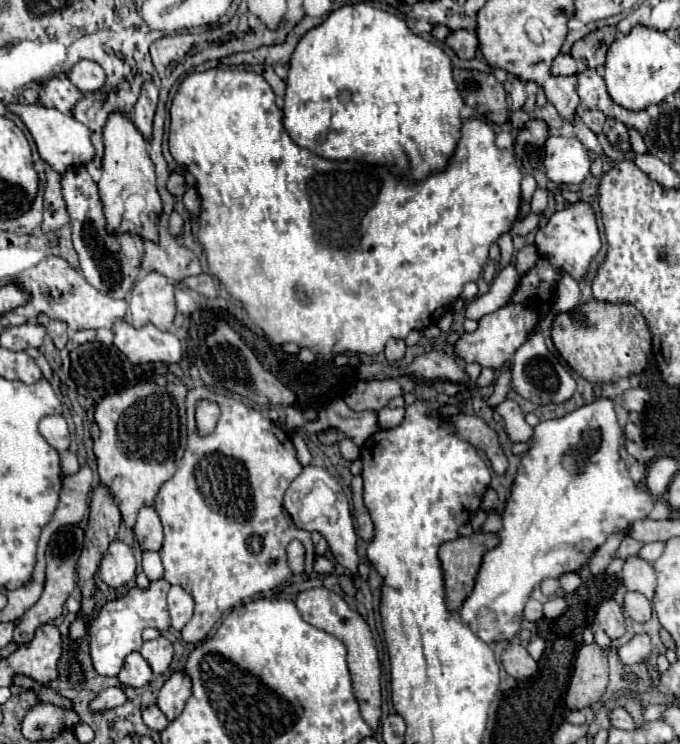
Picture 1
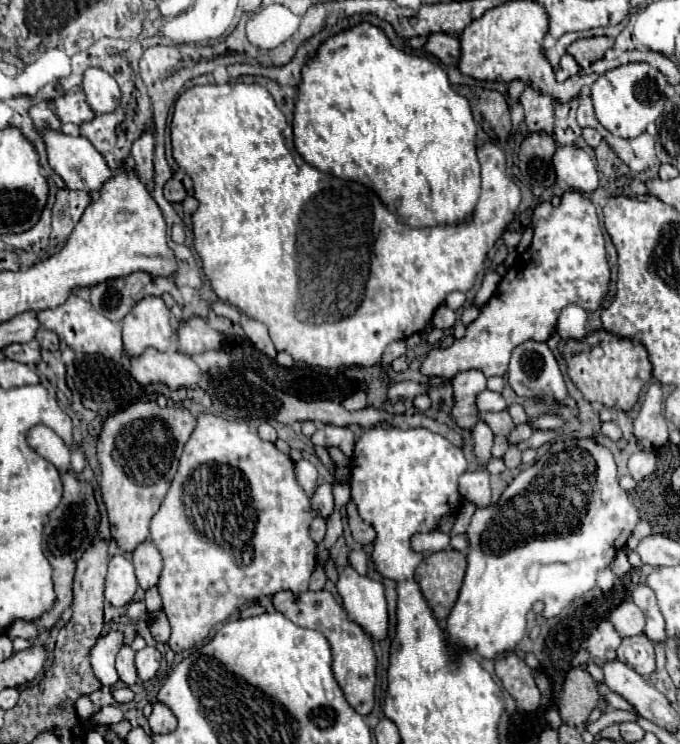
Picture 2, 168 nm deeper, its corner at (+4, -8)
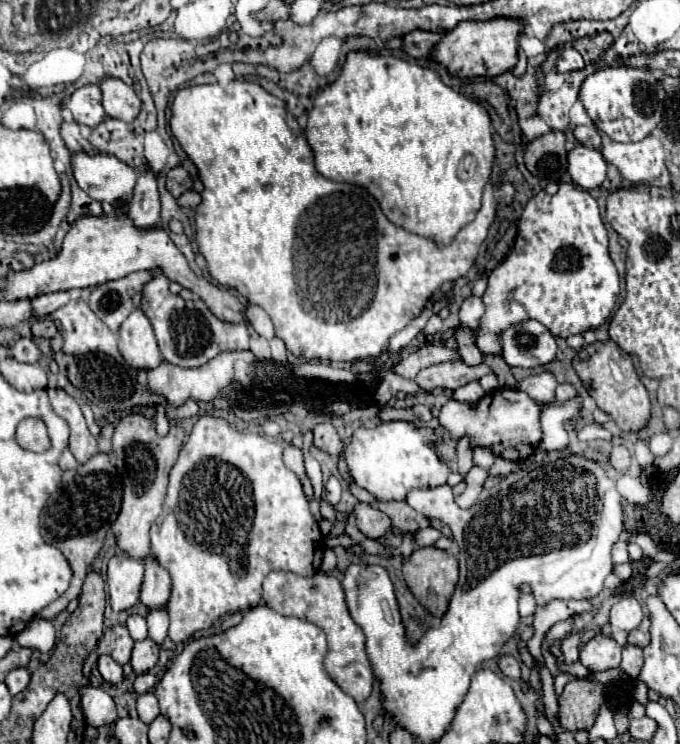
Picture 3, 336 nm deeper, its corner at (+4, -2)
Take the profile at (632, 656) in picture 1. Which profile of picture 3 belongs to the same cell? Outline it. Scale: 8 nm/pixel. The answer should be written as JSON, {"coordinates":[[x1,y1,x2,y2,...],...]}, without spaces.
{"coordinates":[[645,617,645,619,641,621,641,625,639,625,635,631,629,633,629,639,627,639,627,641,633,643,633,645,645,647,645,645,649,643,649,625,651,625,651,619]]}

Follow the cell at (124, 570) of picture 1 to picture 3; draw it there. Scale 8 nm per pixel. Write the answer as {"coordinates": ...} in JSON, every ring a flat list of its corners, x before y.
{"coordinates":[[115,555,109,561,107,585,109,603,113,611,127,611,139,601,139,591,143,585,143,563,125,555]]}

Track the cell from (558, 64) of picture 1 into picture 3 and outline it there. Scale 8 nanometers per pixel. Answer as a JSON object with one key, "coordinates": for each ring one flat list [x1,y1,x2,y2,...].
{"coordinates":[[567,43,565,49,559,53,559,59,557,59,557,71,559,71,559,73,567,73,567,71,583,69,583,67,585,67,583,57]]}

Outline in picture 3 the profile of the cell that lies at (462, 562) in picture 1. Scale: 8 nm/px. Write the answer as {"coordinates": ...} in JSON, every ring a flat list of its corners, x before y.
{"coordinates":[[423,547,423,549,417,549,413,551,405,561,403,561,403,577,405,577,405,583,409,587,409,591,415,595,415,599,433,615,433,617,443,617,447,607,449,607,449,601,451,601,451,595,455,591,455,585,457,585,457,559,441,549,435,549,435,547]]}

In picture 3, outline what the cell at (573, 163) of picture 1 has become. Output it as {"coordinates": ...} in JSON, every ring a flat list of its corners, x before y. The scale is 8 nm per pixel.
{"coordinates":[[577,145,573,151,569,151,569,175,583,189,601,187,607,177,607,161,603,159,601,151]]}

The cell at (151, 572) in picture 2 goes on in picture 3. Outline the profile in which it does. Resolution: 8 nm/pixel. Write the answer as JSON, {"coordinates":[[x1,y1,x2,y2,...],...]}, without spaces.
{"coordinates":[[151,557,145,559,145,581,141,587,141,603,147,609,165,609,171,595,171,577,169,573]]}

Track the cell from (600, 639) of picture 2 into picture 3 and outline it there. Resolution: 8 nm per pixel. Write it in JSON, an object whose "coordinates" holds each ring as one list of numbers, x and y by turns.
{"coordinates":[[597,635,581,647,579,661,591,673,599,673,599,671,607,671,611,667,619,667,621,665,621,645,611,637]]}

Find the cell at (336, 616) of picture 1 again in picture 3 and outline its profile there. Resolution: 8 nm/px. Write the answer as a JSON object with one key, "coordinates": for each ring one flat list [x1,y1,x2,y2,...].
{"coordinates":[[271,571,263,581,263,601,277,613,287,617,299,617,321,627,327,635,329,651,325,657,327,675,357,703,363,703,373,689,373,669,365,653,365,635,351,619,341,581,327,573,313,577,301,577,291,571]]}

